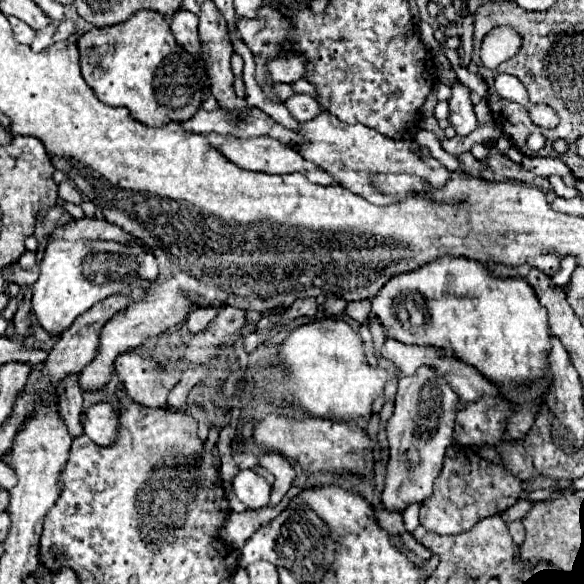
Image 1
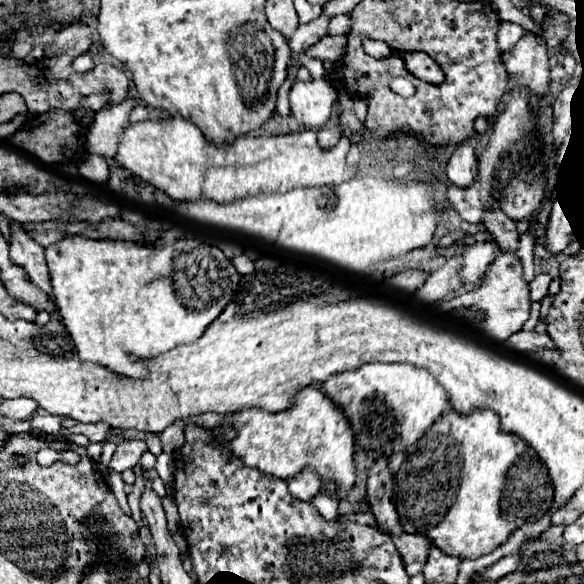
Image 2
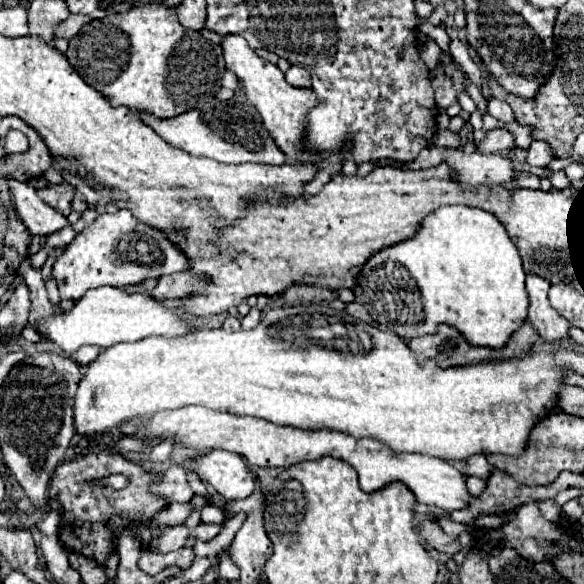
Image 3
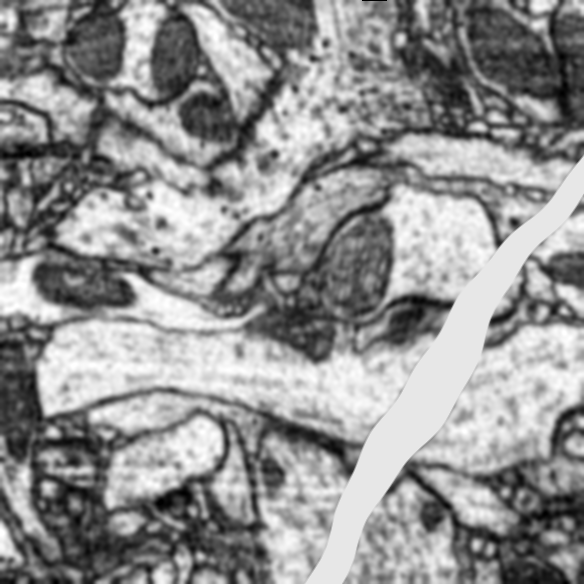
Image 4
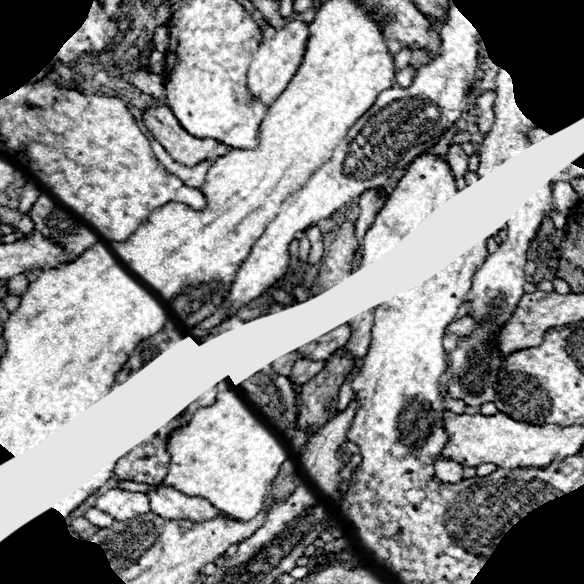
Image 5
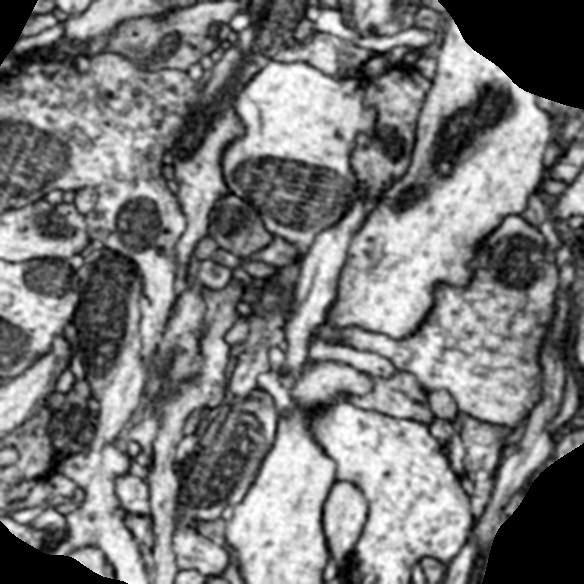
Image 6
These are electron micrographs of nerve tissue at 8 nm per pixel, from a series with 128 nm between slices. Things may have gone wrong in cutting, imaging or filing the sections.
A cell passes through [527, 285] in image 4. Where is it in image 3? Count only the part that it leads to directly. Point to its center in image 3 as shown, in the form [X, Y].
[548, 324]

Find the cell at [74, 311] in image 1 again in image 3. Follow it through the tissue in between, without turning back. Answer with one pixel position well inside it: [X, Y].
[116, 251]

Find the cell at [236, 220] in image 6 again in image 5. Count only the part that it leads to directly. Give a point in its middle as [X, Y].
[302, 371]

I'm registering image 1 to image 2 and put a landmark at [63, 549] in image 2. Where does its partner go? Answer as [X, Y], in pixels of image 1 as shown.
[556, 51]

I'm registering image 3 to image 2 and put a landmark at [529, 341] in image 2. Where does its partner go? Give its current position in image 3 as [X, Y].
[58, 225]

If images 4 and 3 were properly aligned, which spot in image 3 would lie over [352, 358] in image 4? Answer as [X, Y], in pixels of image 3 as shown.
[405, 359]

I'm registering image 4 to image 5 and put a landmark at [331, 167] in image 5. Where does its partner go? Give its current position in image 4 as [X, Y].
[158, 317]

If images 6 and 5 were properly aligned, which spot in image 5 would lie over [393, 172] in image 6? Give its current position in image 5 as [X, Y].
[159, 341]

